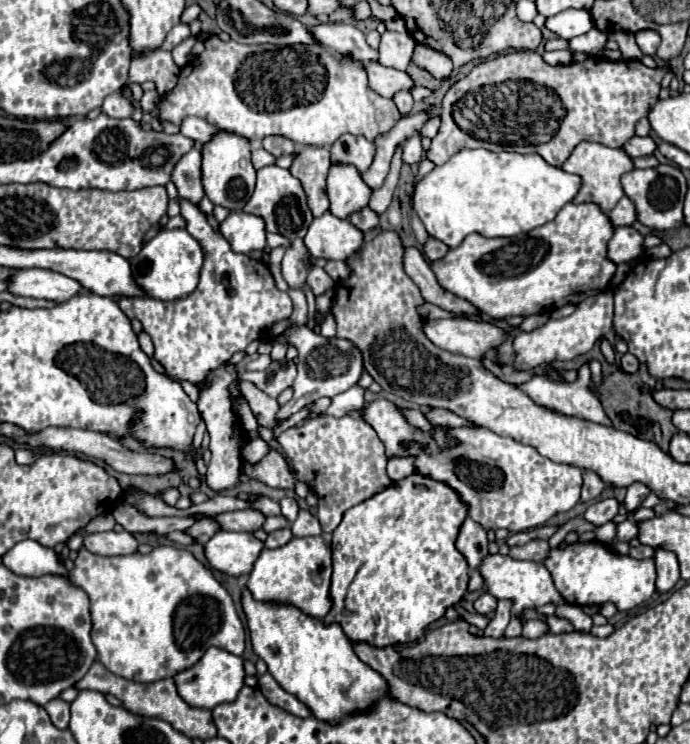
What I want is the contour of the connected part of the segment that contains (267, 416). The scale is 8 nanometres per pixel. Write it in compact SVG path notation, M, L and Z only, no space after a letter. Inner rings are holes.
M242 380L240 382L240 392L246 398L248 406L252 408L252 412L256 414L260 426L274 430L278 426L278 412L280 412L280 404L276 398L268 396L266 392L262 392L260 388L256 388L252 382Z

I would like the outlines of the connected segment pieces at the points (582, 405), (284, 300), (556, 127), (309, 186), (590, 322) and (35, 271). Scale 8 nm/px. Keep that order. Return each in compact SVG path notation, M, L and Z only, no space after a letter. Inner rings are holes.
M586 362L584 368L580 368L578 380L572 384L558 384L558 382L544 380L542 376L536 376L530 382L522 384L522 390L536 404L558 410L562 414L572 414L572 416L578 416L590 422L610 426L610 420L604 416L596 396L590 392L588 382L590 382L590 370Z
M182 200L180 204L182 204L180 214L188 222L186 230L200 242L200 246L204 250L204 266L200 272L198 288L192 294L188 294L186 298L170 300L170 302L154 300L154 298L126 298L124 296L118 300L118 306L128 318L138 318L142 322L142 328L150 334L150 338L154 342L154 356L166 368L168 376L172 380L190 380L196 384L196 382L204 380L204 376L210 370L228 362L236 352L246 350L246 346L254 338L266 338L270 324L274 324L276 320L282 320L282 318L290 318L292 300L286 292L280 292L274 286L274 278L264 262L252 260L252 258L248 260L246 254L234 252L230 248L230 244L226 244L224 236L216 234L210 228L210 224L206 222L206 216L194 204L190 204L186 200Z
M510 52L498 56L476 66L466 78L458 80L448 90L442 102L442 126L440 132L432 138L428 160L440 166L452 154L474 146L492 152L506 150L516 154L540 154L548 164L562 166L574 146L582 140L594 140L618 148L634 136L636 122L644 118L648 108L656 102L662 78L668 74L668 70L670 66L648 68L640 60L610 62L606 58L586 58L584 62L550 66L536 52ZM456 114L460 114L462 120L458 120Z
M304 146L290 166L290 174L300 180L306 192L306 202L310 204L310 212L316 218L328 212L328 196L326 196L328 170L330 170L328 148L314 148L314 146Z
M600 292L596 296L588 296L586 300L582 300L576 310L560 320L548 320L548 324L544 324L542 328L536 328L530 334L522 334L516 332L516 340L514 340L514 350L516 350L516 368L518 370L530 370L542 362L554 362L554 360L572 360L580 354L586 354L596 340L600 340L602 336L612 332L612 320L614 320L614 312L612 312L612 292Z
M26 268L8 278L10 292L30 298L46 298L56 302L66 302L76 294L84 292L78 280L70 280L60 272L50 272L46 268Z

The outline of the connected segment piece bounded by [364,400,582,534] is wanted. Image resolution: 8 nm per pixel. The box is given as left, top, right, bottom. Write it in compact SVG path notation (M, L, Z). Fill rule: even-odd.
M374 400L366 406L364 420L386 444L386 454L416 454L416 470L446 482L470 506L468 514L486 532L506 528L510 534L542 526L558 512L568 512L580 502L582 470L570 464L546 460L536 448L514 438L504 438L488 428L452 428L458 446L440 450L430 434L412 428L400 410L388 400Z

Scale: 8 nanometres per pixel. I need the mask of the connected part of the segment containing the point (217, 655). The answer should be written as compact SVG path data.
M208 648L206 654L198 660L198 664L174 674L174 682L178 688L178 694L182 696L184 702L196 708L208 708L212 710L214 706L222 702L232 702L240 688L244 686L244 668L242 668L242 658L234 656L222 648Z

